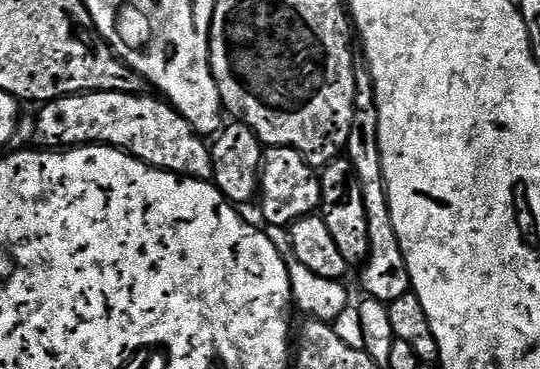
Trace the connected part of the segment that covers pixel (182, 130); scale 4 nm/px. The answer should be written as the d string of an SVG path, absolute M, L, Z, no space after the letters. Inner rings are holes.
M88 91L85 95L53 99L38 110L41 112L33 127L33 139L37 142L34 144L45 149L82 145L115 147L143 161L148 167L158 167L160 171L172 171L191 179L212 180L210 144L168 102L157 99L148 99L145 93L124 95L118 91Z

